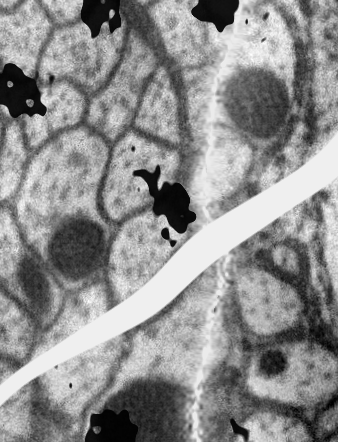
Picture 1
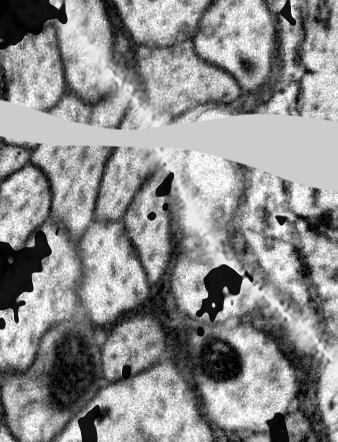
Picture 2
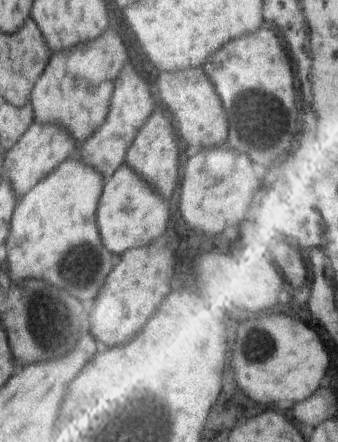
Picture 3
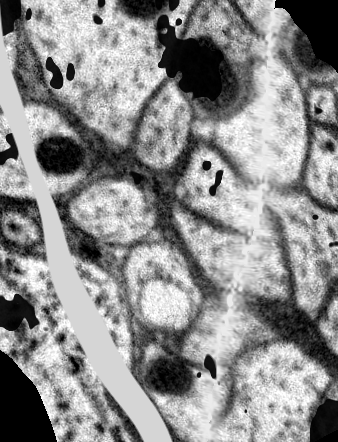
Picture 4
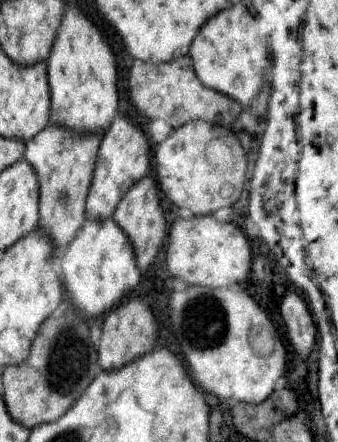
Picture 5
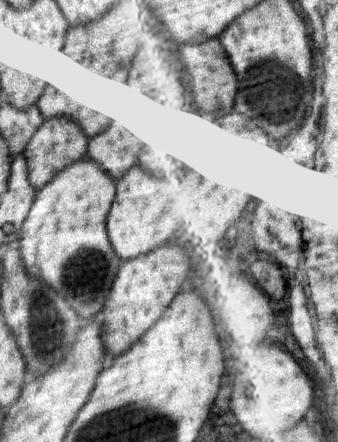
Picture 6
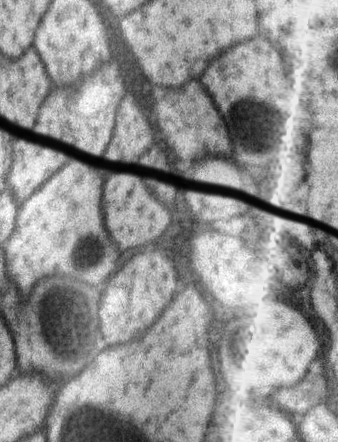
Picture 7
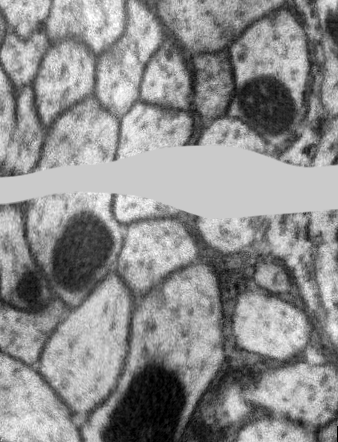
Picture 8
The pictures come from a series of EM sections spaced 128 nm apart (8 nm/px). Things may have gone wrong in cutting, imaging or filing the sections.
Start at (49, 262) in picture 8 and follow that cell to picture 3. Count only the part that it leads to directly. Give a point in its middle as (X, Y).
(54, 237)

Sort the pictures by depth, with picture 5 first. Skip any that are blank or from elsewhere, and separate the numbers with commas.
5, 2, 4, 7, 3, 6, 1, 8

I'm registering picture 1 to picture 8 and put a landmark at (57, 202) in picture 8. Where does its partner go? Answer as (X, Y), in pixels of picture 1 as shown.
(45, 184)

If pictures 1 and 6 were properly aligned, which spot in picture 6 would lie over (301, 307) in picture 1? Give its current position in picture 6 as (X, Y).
(280, 325)

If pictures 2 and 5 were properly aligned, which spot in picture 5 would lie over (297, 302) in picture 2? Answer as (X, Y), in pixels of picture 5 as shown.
(308, 291)

